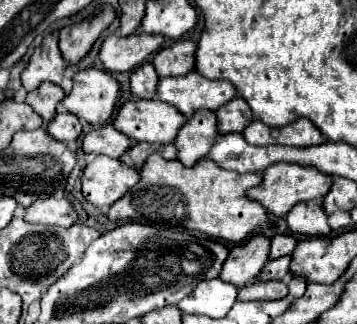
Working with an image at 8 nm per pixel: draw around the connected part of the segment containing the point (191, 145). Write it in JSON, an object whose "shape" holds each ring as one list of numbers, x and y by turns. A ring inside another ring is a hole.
{"shape":[[196,110,190,120,186,120,184,126,180,126,180,132,174,138,174,146,178,150,176,160,180,160,184,166,196,164,200,158,208,154,208,148,212,146,216,130,216,118,210,110]]}

